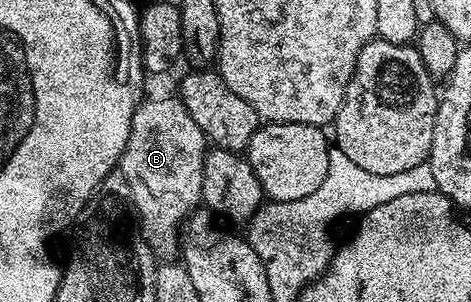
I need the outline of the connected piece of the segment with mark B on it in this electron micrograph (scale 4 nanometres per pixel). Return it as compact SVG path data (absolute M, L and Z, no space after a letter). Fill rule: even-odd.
M177 97L150 98L139 102L132 116L128 144L122 153L120 173L126 177L130 199L134 202L140 233L150 249L162 256L174 256L180 250L180 231L192 211L202 202L202 173L208 149L208 139L200 124L188 116L188 108Z

